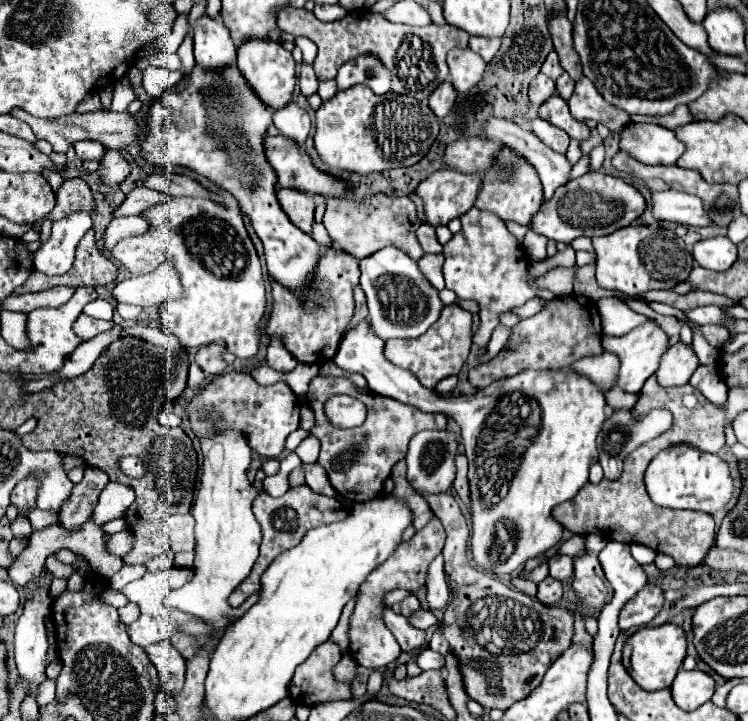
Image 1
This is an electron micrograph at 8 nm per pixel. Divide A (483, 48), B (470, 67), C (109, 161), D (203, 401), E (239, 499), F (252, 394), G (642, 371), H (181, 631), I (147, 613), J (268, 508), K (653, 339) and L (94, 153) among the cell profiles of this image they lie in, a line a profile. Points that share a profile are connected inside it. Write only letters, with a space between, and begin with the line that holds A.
A
B
C
D F
E
G K
H I
J
L

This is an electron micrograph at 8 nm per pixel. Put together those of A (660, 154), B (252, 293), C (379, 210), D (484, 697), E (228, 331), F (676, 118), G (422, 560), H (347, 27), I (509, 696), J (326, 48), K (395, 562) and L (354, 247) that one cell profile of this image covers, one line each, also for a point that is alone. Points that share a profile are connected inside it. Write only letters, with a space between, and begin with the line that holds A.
A
B E
C L
D I
F
G K
H J

